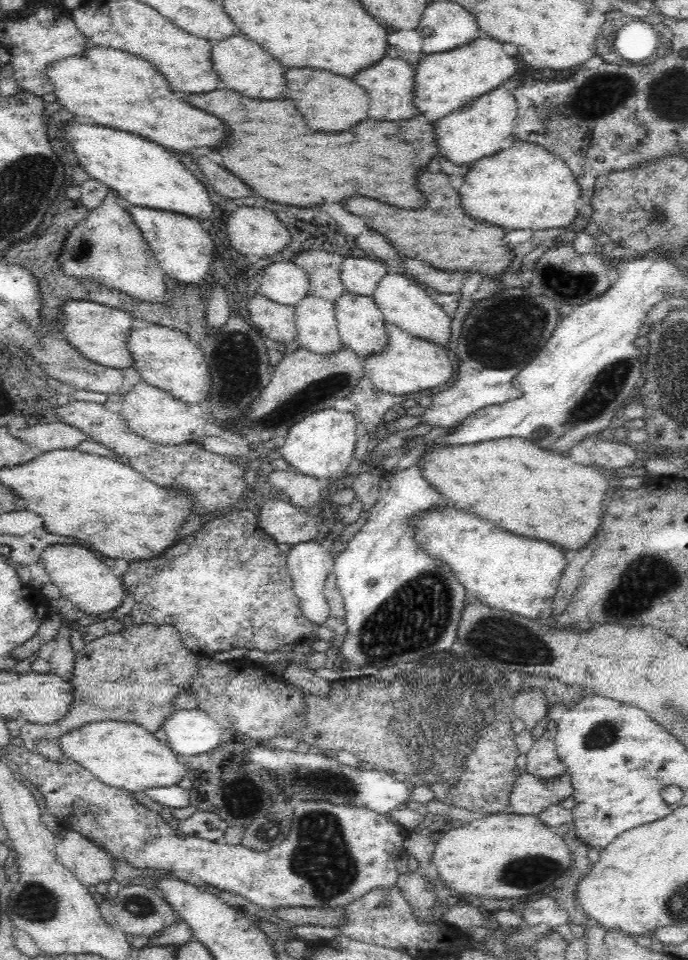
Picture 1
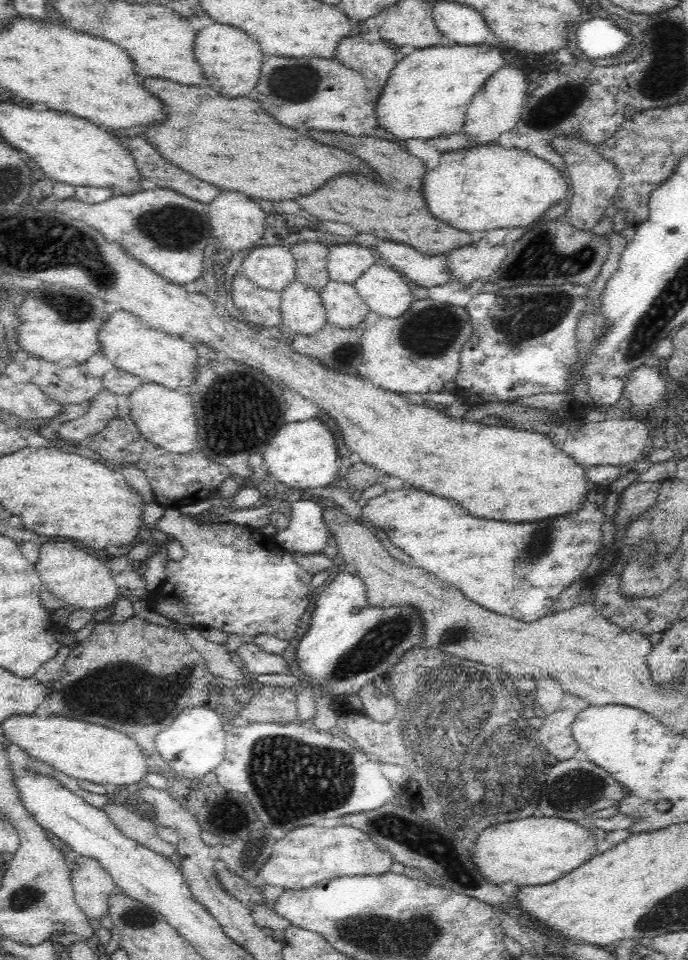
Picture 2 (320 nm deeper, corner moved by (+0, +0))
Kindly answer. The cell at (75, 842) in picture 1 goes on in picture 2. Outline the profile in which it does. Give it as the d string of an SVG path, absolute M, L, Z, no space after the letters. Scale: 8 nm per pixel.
M77 855L70 867L74 898L81 911L90 919L100 920L109 912L109 898L114 892L110 873L96 859Z

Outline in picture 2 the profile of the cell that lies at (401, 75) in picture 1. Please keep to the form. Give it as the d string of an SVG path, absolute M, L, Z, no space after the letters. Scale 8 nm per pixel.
M353 31L340 38L333 58L364 76L365 85L373 98L380 96L399 56L400 53L390 49L383 40L369 42L361 33Z

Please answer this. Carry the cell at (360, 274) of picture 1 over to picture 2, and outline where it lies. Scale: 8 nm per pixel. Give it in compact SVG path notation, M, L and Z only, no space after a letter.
M341 244L329 247L326 270L329 280L352 284L364 270L379 261L374 249L358 244Z

